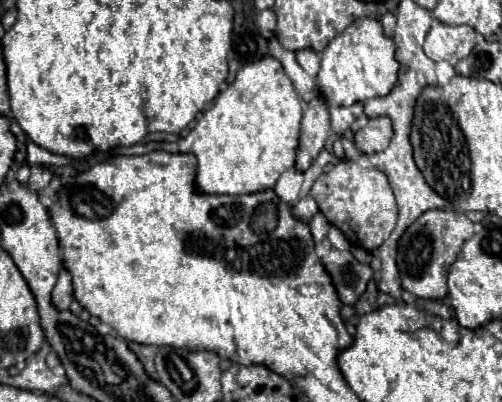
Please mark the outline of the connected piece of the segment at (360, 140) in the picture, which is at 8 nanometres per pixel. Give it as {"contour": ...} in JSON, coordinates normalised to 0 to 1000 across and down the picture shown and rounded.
{"contour":[[[737,294],[729,318],[705,328],[705,358],[729,388],[761,378],[773,363],[777,343],[781,343],[781,308],[773,294]]]}

